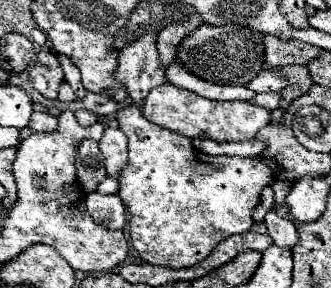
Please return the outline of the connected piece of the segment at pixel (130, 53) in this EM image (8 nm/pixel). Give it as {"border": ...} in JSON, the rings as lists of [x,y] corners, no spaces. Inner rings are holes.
{"border":[[[161,18],[159,24],[153,26],[153,30],[143,32],[139,40],[135,40],[133,44],[127,44],[119,50],[117,68],[127,68],[123,84],[127,88],[127,94],[133,98],[131,106],[117,112],[119,128],[129,140],[129,162],[121,172],[119,196],[121,196],[123,204],[129,208],[129,214],[131,214],[129,234],[131,234],[133,246],[139,252],[139,256],[147,264],[181,270],[181,268],[203,262],[211,254],[211,250],[227,236],[251,230],[253,208],[259,202],[259,194],[261,194],[263,186],[271,184],[273,174],[269,172],[269,166],[265,166],[263,160],[259,160],[259,158],[209,156],[205,152],[195,152],[189,138],[177,136],[177,134],[145,120],[145,116],[141,114],[141,106],[143,106],[147,92],[165,82],[165,68],[161,68],[159,54],[155,50],[157,36],[165,26],[167,26],[167,22]]]}

